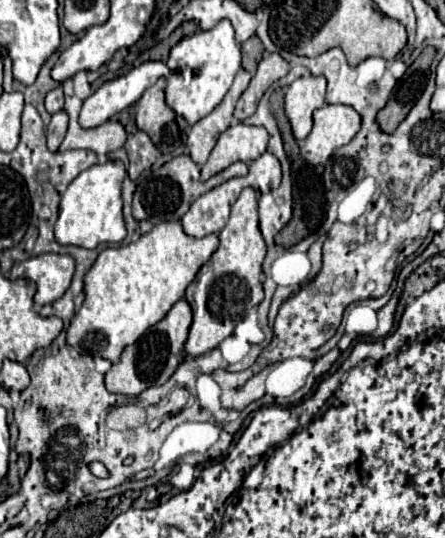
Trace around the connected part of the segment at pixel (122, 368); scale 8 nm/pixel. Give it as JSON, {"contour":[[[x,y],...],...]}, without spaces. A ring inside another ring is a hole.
{"contour":[[[185,299],[177,301],[173,309],[159,323],[149,327],[137,343],[125,347],[121,361],[115,363],[105,375],[105,387],[111,393],[137,397],[141,391],[145,391],[151,385],[163,385],[183,361],[183,345],[187,341],[191,317],[193,317],[191,305]]]}

